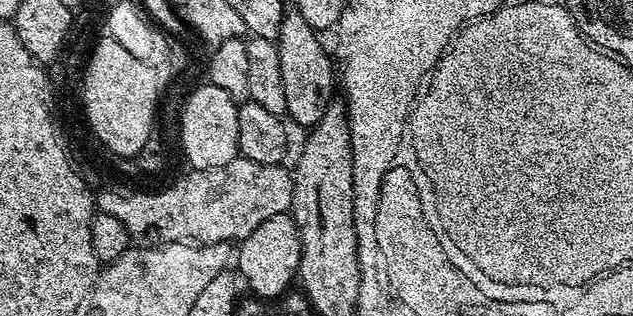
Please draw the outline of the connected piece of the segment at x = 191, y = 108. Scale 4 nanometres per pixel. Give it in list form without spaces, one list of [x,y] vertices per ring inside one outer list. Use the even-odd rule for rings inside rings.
[[[209,83],[190,93],[182,109],[182,153],[190,169],[224,167],[239,156],[238,152],[238,105],[228,91]]]

